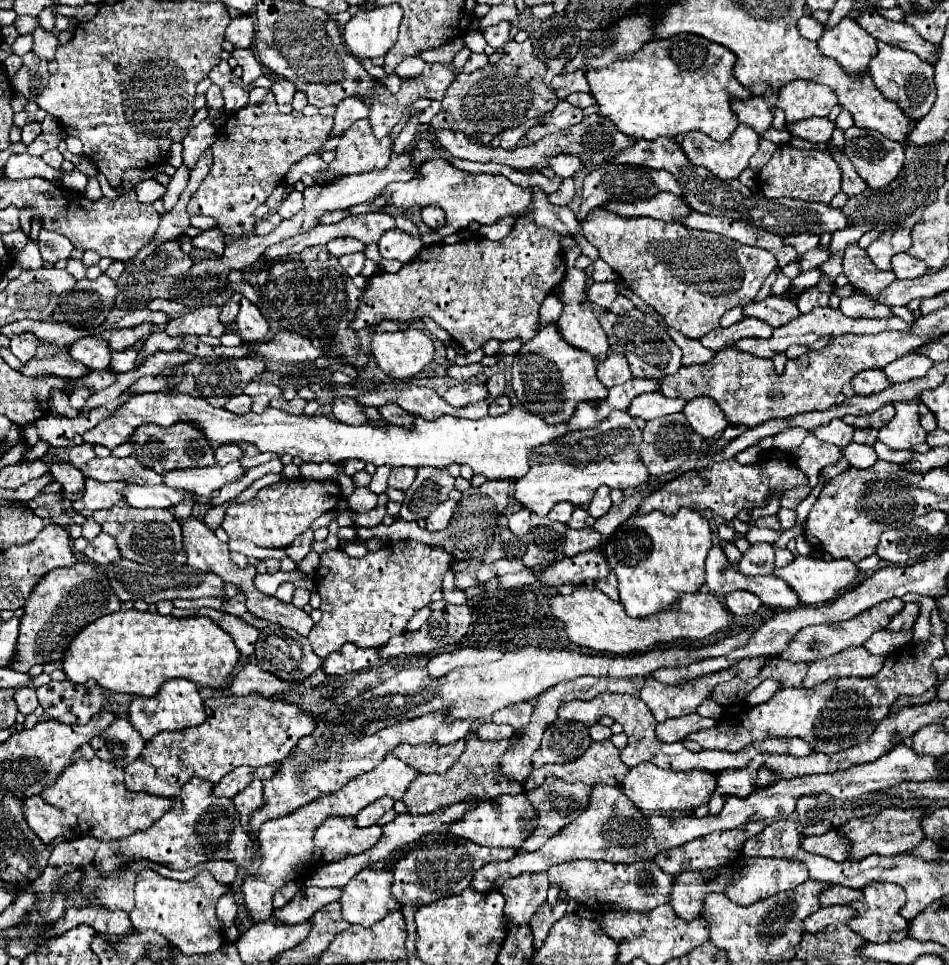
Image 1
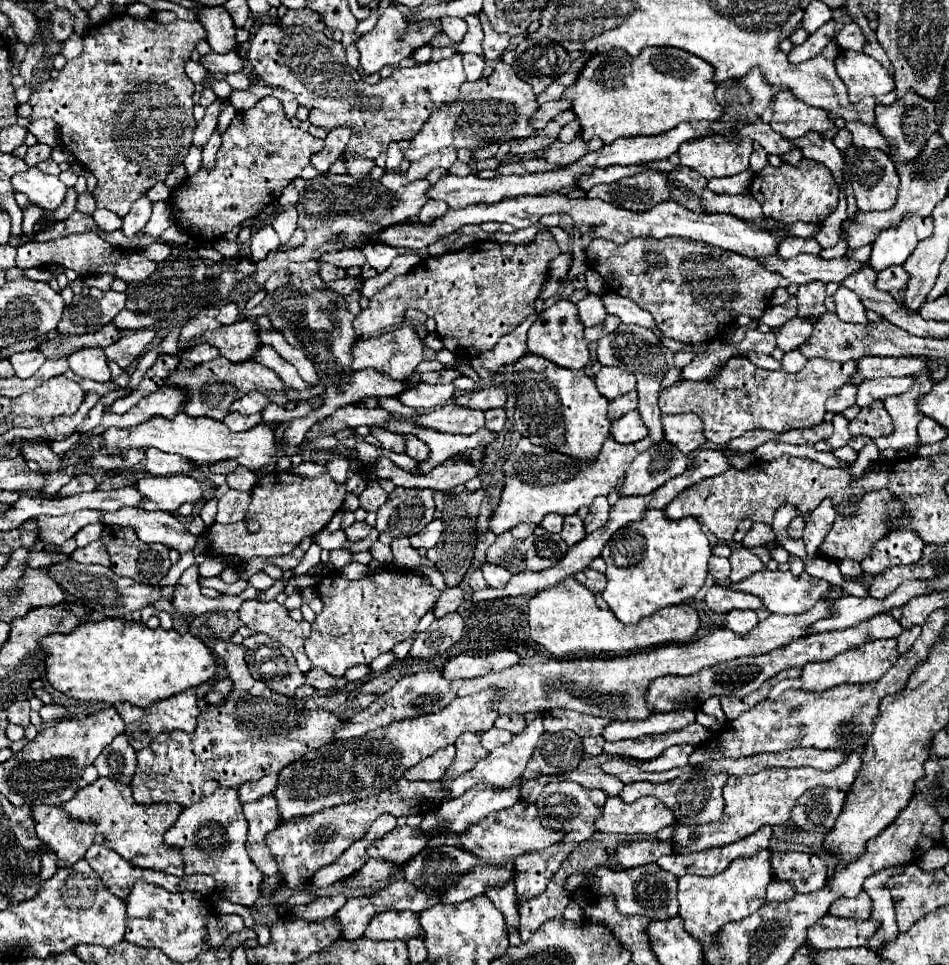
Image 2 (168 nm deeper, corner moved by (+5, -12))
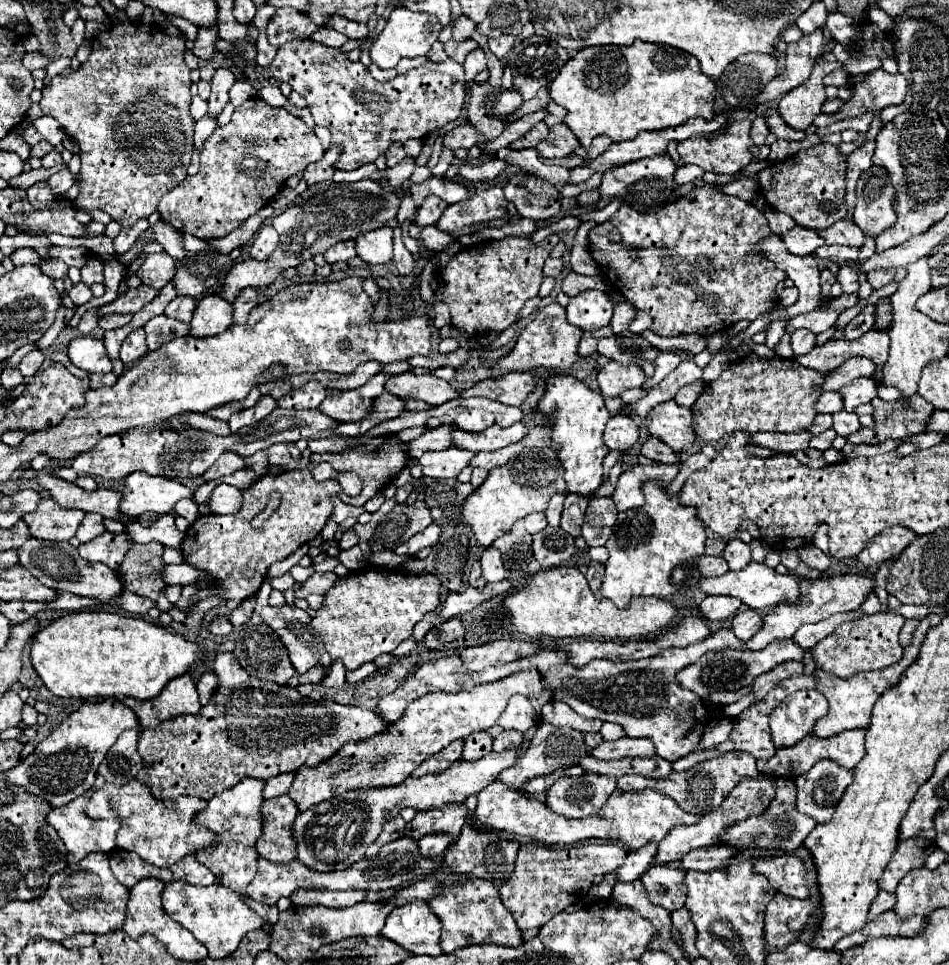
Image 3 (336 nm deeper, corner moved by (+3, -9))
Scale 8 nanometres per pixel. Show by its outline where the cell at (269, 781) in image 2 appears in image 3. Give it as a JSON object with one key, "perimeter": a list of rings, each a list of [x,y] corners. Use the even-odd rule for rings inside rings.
{"perimeter":[[[281,773],[281,777],[271,777],[269,781],[265,781],[263,797],[271,799],[271,797],[279,797],[279,795],[287,793],[293,783],[293,777],[295,777],[295,773]]]}

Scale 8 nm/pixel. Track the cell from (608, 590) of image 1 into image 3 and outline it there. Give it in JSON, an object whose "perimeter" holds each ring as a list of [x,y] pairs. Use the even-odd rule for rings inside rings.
{"perimeter":[[[591,563],[589,565],[589,571],[587,571],[587,581],[589,581],[589,587],[591,587],[591,591],[595,593],[595,597],[601,601],[603,599],[603,595],[601,595],[601,591],[599,591],[599,587],[601,587],[601,581],[603,581],[603,575],[605,575],[605,567],[603,565],[597,565],[597,563]]]}

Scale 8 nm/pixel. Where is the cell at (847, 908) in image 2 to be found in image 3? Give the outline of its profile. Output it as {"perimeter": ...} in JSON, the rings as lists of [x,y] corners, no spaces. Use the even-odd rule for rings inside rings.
{"perimeter":[[[879,891],[877,899],[873,901],[873,905],[871,905],[869,913],[867,913],[867,919],[873,919],[873,917],[881,915],[883,911],[893,909],[893,905],[895,905],[895,895],[893,893],[887,893],[887,891]]]}

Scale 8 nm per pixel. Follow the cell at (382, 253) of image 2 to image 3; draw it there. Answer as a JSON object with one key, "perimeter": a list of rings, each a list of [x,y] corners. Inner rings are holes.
{"perimeter":[[[387,225],[369,233],[361,233],[355,243],[357,255],[371,265],[387,265],[393,259],[393,231]]]}

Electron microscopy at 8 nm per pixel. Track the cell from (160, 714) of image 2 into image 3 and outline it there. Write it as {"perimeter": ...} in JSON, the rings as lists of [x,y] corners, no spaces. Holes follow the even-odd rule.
{"perimeter":[[[189,673],[169,681],[169,685],[155,699],[133,701],[133,697],[127,697],[123,703],[137,715],[141,731],[175,715],[197,715],[201,709],[197,689]]]}

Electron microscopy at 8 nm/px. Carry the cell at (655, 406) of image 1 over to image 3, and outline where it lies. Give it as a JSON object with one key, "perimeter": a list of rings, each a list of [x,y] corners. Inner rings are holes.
{"perimeter":[[[617,413],[607,421],[603,439],[609,449],[629,449],[639,439],[639,425],[633,421],[633,417]]]}

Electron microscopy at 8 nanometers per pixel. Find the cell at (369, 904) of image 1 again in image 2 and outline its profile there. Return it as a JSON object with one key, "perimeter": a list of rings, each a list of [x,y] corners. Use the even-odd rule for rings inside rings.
{"perimeter":[[[411,910],[403,912],[383,912],[371,920],[367,926],[367,938],[371,940],[411,940],[411,938],[423,938],[425,932],[419,924],[419,914]]]}

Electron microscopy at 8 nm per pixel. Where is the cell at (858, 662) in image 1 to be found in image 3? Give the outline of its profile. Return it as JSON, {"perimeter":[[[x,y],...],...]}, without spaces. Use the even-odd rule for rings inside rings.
{"perimeter":[[[875,613],[875,615],[865,615],[861,619],[843,623],[835,633],[819,641],[811,653],[813,661],[817,663],[819,671],[833,673],[841,679],[847,679],[859,671],[879,671],[889,665],[895,665],[903,649],[899,645],[899,631],[905,623],[905,617],[899,613]]]}

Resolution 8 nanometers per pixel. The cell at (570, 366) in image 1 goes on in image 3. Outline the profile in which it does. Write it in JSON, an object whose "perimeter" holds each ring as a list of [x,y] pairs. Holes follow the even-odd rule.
{"perimeter":[[[555,373],[547,377],[545,393],[535,411],[535,425],[543,425],[551,421],[551,449],[557,453],[565,467],[565,481],[569,493],[591,495],[603,481],[603,457],[607,453],[607,445],[603,441],[603,429],[609,421],[611,413],[605,407],[601,393],[591,391],[581,379],[575,375]]]}

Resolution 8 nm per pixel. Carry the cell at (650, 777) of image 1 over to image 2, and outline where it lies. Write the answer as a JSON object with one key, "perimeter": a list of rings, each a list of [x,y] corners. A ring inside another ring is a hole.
{"perimeter":[[[685,772],[683,776],[667,782],[667,784],[651,784],[651,782],[629,782],[619,792],[619,798],[623,802],[635,802],[643,796],[655,796],[659,798],[667,808],[671,808],[677,816],[679,824],[707,824],[719,820],[723,814],[723,786],[727,782],[727,774],[713,774],[713,772]]]}

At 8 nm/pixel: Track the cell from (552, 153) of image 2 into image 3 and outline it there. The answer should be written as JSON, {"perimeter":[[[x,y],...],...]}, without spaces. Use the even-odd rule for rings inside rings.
{"perimeter":[[[601,135],[601,137],[595,137],[589,149],[579,149],[579,157],[583,157],[583,159],[595,159],[595,157],[599,157],[601,153],[605,153],[605,149],[607,149],[611,143],[613,143],[613,141],[611,141],[609,137],[603,137],[603,135]]]}

